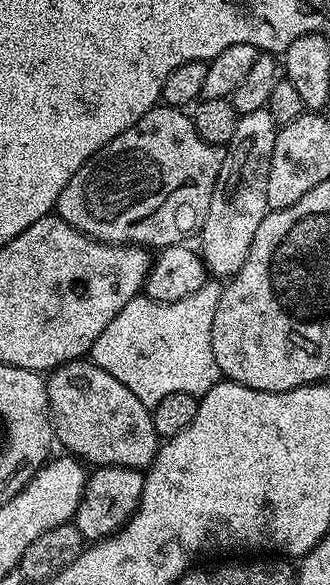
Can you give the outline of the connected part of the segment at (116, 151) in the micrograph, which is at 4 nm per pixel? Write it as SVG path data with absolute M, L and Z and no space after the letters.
M167 106L151 108L149 112L142 114L142 118L138 118L138 122L134 122L126 130L122 130L122 134L114 137L105 148L99 148L74 174L74 178L70 178L70 182L56 200L55 215L59 216L61 220L65 220L70 227L77 228L80 232L85 232L92 237L93 240L100 240L104 244L134 244L149 250L172 248L175 244L191 241L191 236L193 239L204 227L204 219L207 216L207 211L210 210L211 195L214 194L215 180L219 176L219 168L223 164L224 155L225 153L217 145L208 144L200 137L191 115L187 111Z

